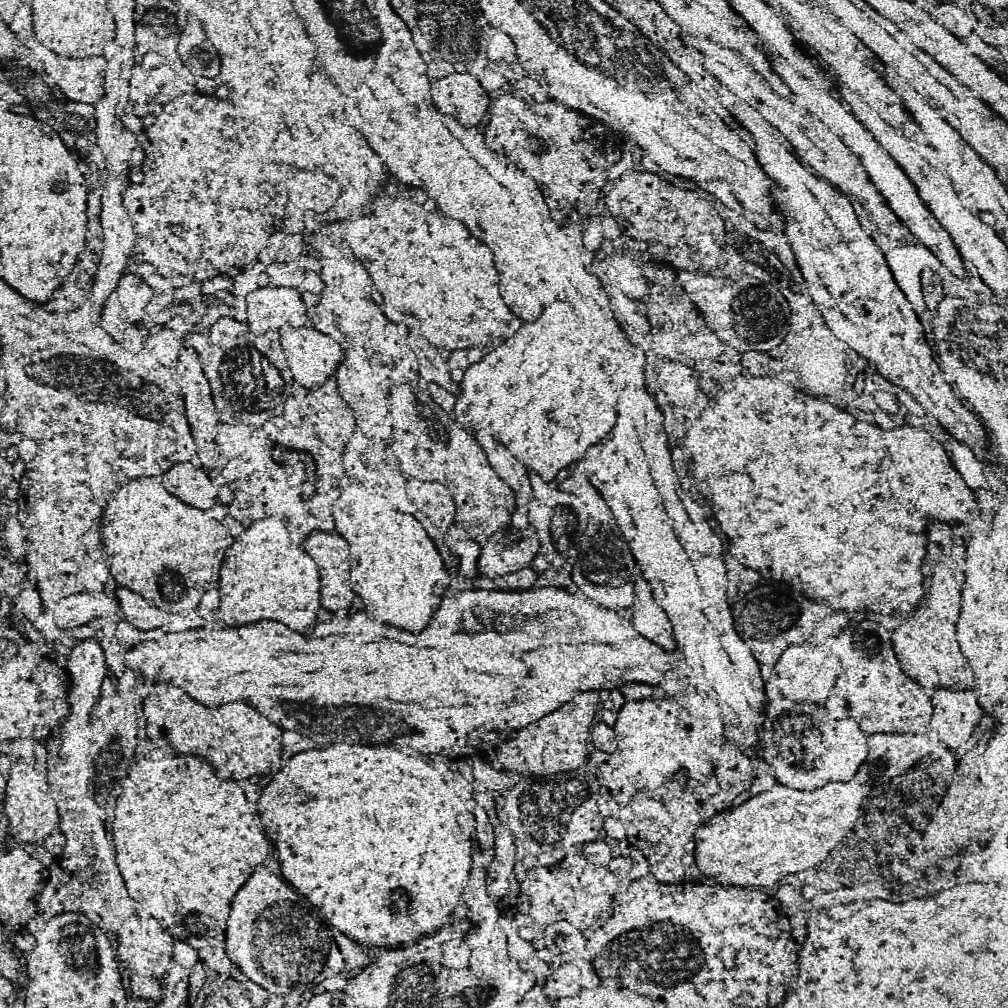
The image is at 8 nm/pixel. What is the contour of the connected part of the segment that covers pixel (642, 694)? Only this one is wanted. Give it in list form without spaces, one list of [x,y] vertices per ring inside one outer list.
[[[628,681],[620,687],[620,693],[626,699],[648,699],[652,695],[652,685],[638,683],[638,681]]]

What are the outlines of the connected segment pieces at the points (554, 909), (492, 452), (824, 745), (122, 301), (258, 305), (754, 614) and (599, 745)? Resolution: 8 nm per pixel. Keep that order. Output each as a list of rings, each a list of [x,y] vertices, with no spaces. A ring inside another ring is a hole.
[[[584,853],[566,855],[562,861],[552,863],[550,867],[528,869],[516,905],[518,913],[524,913],[532,919],[532,923],[526,929],[522,929],[522,937],[538,939],[550,923],[562,919],[568,919],[576,929],[588,927],[610,907],[612,893],[616,887],[618,877],[606,865],[590,861]]]
[[[474,431],[474,437],[478,439],[478,443],[482,445],[482,449],[488,455],[488,463],[490,467],[514,489],[514,491],[522,491],[522,493],[530,493],[530,475],[532,471],[520,463],[520,459],[516,455],[512,455],[500,441],[496,441],[492,435],[488,435],[486,431]]]
[[[780,695],[764,705],[760,727],[760,745],[764,749],[764,759],[770,763],[778,783],[792,789],[814,791],[830,781],[848,783],[854,779],[858,767],[868,755],[866,733],[860,729],[860,725],[852,717],[830,717],[820,703],[798,703]],[[796,741],[802,745],[804,759],[796,759]]]
[[[132,273],[122,275],[116,287],[116,293],[118,293],[118,305],[120,305],[120,319],[124,323],[136,323],[140,317],[140,311],[154,295],[154,291],[140,277]]]
[[[266,285],[246,297],[246,325],[256,335],[308,323],[300,293],[290,287]]]
[[[774,577],[742,585],[730,605],[730,615],[736,625],[736,631],[750,645],[756,661],[766,665],[768,669],[776,665],[780,653],[788,645],[820,645],[828,637],[838,635],[848,625],[848,619],[842,613],[812,603],[792,583]]]
[[[598,723],[592,729],[592,741],[596,745],[596,749],[612,753],[616,751],[616,739],[614,739],[614,727],[606,725],[606,723]]]

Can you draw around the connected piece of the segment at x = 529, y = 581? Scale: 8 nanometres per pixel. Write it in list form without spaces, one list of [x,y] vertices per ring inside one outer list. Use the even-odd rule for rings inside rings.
[[[530,567],[516,569],[516,573],[508,575],[508,585],[512,589],[530,589],[530,587],[534,587],[534,583],[536,583],[536,575]]]

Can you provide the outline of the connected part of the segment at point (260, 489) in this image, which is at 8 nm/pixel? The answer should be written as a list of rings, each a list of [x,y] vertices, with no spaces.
[[[282,415],[268,417],[268,421],[252,433],[246,453],[228,459],[224,477],[234,491],[230,515],[244,529],[272,517],[274,521],[284,521],[290,539],[300,547],[312,531],[334,529],[332,505],[350,483],[342,469],[340,455],[324,445],[308,425],[290,423]]]

